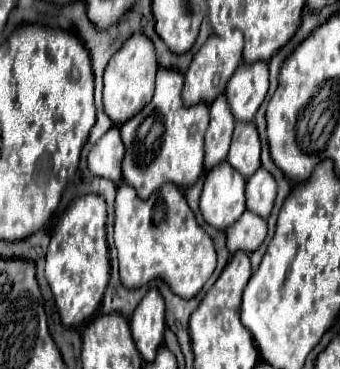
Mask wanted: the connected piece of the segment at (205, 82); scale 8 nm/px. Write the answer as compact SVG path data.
M234 31L226 37L210 35L208 41L200 47L200 51L194 55L190 69L186 71L184 79L184 89L182 89L182 101L184 105L196 105L196 103L206 103L210 105L218 95L224 93L228 79L236 71L236 67L242 61L242 33Z

